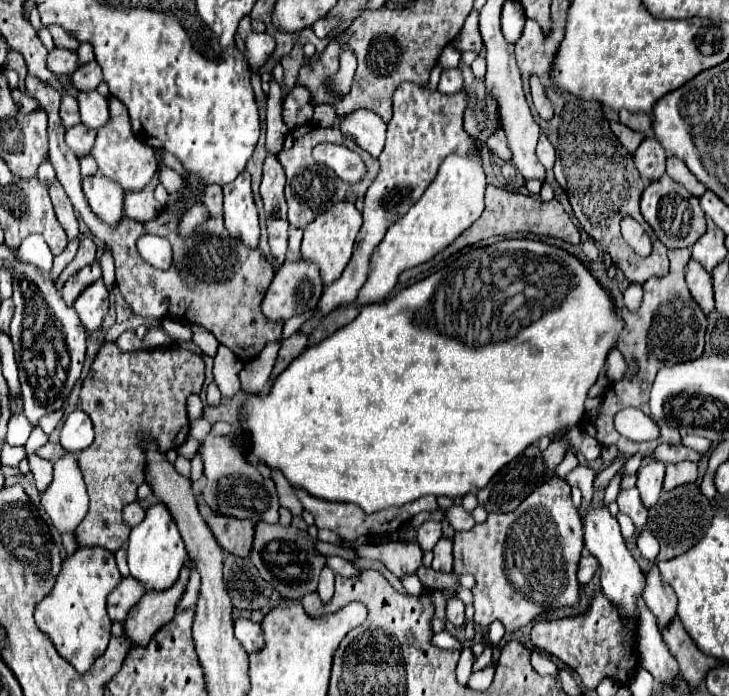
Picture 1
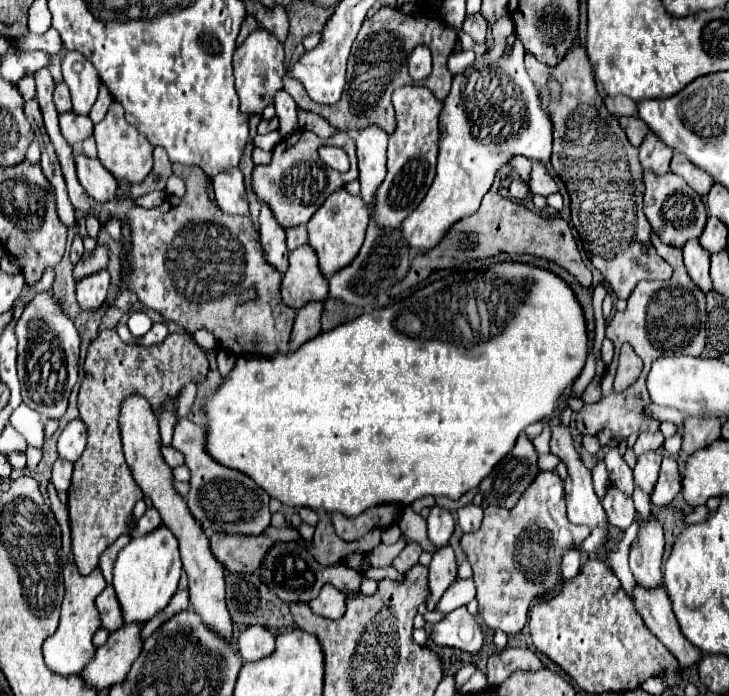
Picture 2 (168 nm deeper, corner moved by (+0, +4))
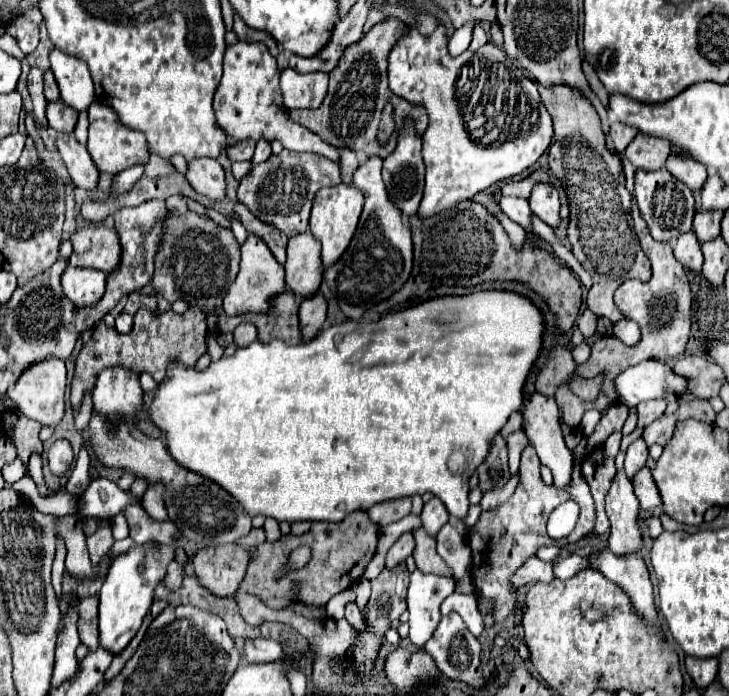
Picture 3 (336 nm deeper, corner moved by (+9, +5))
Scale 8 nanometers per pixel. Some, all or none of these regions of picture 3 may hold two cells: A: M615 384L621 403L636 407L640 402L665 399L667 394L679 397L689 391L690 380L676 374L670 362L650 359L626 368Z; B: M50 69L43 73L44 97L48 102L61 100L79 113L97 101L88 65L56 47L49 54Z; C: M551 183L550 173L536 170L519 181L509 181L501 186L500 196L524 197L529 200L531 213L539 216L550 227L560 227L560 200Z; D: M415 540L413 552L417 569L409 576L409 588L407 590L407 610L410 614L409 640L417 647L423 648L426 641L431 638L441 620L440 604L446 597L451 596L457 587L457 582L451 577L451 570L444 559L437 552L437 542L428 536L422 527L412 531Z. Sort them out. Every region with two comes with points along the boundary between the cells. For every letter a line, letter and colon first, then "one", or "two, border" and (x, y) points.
A: one
B: two, border (50, 68), (58, 86), (61, 99)
C: two, border (550, 183), (545, 180), (538, 181), (531, 188), (528, 198)
D: two, border (417, 569), (434, 573), (450, 576)

